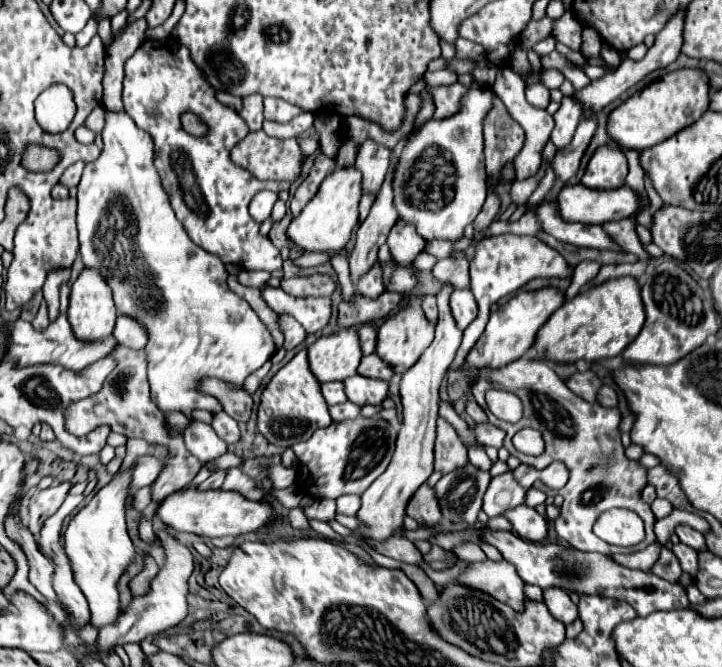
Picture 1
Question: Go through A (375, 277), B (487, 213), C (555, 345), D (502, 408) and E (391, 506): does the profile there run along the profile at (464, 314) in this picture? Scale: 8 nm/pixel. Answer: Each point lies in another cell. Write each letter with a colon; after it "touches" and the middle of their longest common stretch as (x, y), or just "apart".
A: apart
B: apart
C: apart
D: apart
E: touches (451, 313)

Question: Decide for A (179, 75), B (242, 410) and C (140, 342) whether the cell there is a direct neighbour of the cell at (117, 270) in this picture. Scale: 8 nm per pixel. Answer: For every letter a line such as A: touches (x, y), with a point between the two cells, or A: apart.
A: touches (168, 194)
B: touches (215, 396)
C: touches (139, 322)

